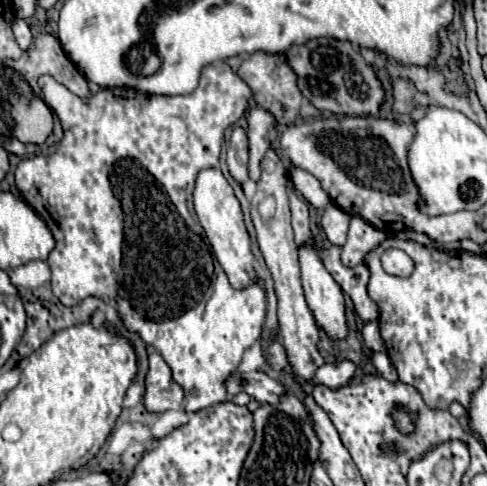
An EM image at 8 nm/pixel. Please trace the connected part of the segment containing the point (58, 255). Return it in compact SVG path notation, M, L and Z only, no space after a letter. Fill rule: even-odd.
M222 60L212 62L202 70L198 88L188 96L156 96L156 94L136 92L132 88L104 88L94 96L80 98L80 96L74 96L70 90L66 90L62 84L58 84L52 76L42 76L38 80L38 84L40 84L40 88L44 92L44 102L58 114L58 118L62 122L64 138L62 138L58 150L54 154L50 154L50 156L24 158L18 164L14 176L16 176L16 186L18 186L20 194L22 194L22 198L26 200L26 204L30 208L34 208L34 212L40 218L44 218L46 222L51 222L46 226L52 232L56 245L50 252L46 262L48 262L48 266L52 270L54 296L64 306L76 306L88 296L96 296L96 298L106 298L108 296L108 298L112 298L116 302L116 310L118 310L118 316L124 322L124 326L130 332L138 332L140 338L146 344L150 344L152 348L156 348L162 354L162 358L166 360L166 364L170 366L172 380L176 384L180 384L182 390L184 390L184 410L186 412L198 412L202 408L208 408L214 402L224 402L226 400L224 382L228 380L228 376L232 372L236 372L236 368L238 368L238 364L242 360L242 354L260 340L262 326L264 326L264 316L266 316L266 294L264 294L262 286L256 286L256 284L248 286L246 290L236 290L228 282L224 270L222 268L218 270L218 260L214 258L210 246L202 238L204 230L202 230L202 226L200 226L200 222L196 218L196 212L194 212L192 192L194 192L198 172L204 170L204 168L218 166L222 140L224 140L224 130L230 128L234 122L238 122L238 118L246 112L252 92L248 90L248 86L244 82L240 82L240 78Z

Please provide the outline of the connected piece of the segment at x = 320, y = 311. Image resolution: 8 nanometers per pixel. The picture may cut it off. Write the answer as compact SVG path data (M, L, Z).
M306 242L300 246L298 250L298 258L300 258L300 270L302 270L302 286L304 286L304 294L306 294L306 302L318 322L318 326L322 330L326 330L326 334L332 340L340 340L346 338L348 330L346 330L346 306L344 306L344 296L342 296L342 288L336 284L336 280L330 276L330 272L324 268L322 260L320 260L320 252L316 248L314 242Z

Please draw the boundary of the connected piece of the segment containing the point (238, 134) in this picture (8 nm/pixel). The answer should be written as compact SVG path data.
M236 126L232 130L226 162L228 162L230 174L234 176L236 182L242 184L244 180L248 180L248 138L246 138L244 128L240 128L240 126Z

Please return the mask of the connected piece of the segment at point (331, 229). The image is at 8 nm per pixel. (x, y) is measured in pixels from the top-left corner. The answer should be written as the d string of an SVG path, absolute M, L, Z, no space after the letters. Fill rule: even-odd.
M328 208L324 214L322 214L322 228L328 236L328 240L336 246L344 246L346 242L346 232L348 232L348 214L342 212L340 208ZM330 210L336 210L336 214L332 214Z

